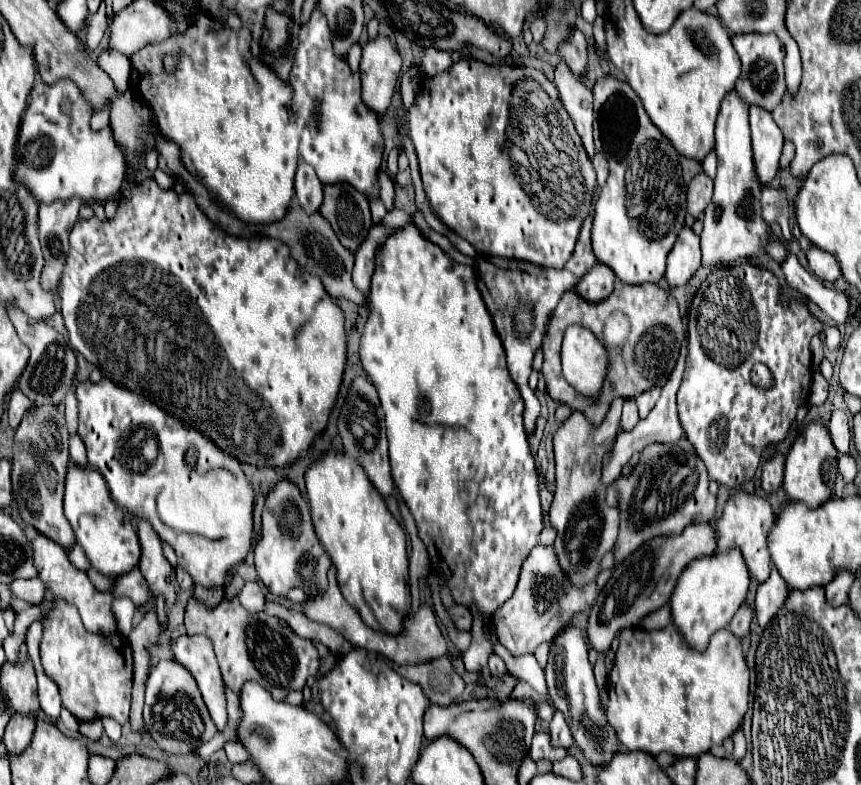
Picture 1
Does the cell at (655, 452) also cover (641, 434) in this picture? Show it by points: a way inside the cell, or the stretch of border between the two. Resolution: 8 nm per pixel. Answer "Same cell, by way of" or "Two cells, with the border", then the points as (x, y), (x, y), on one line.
Two cells, with the border (640, 452), (642, 449), (644, 449), (644, 447), (647, 447), (650, 443), (663, 443), (675, 445), (675, 442), (681, 441), (684, 437)

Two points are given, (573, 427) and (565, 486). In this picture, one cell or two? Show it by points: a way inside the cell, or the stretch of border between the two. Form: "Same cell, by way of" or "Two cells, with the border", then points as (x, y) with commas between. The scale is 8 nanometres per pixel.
Same cell, by way of (562, 473)

